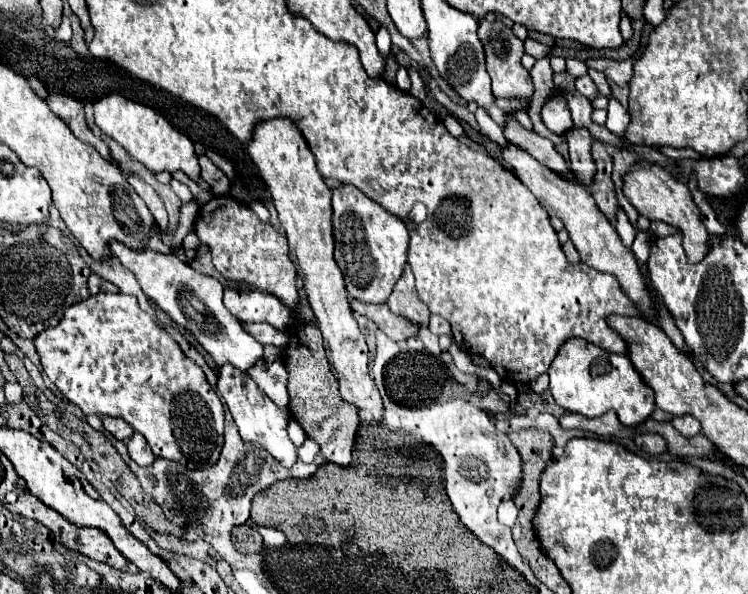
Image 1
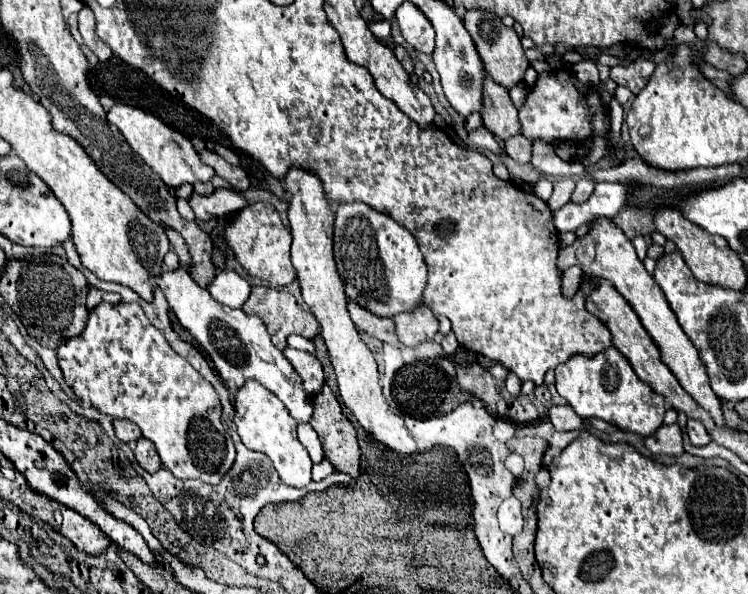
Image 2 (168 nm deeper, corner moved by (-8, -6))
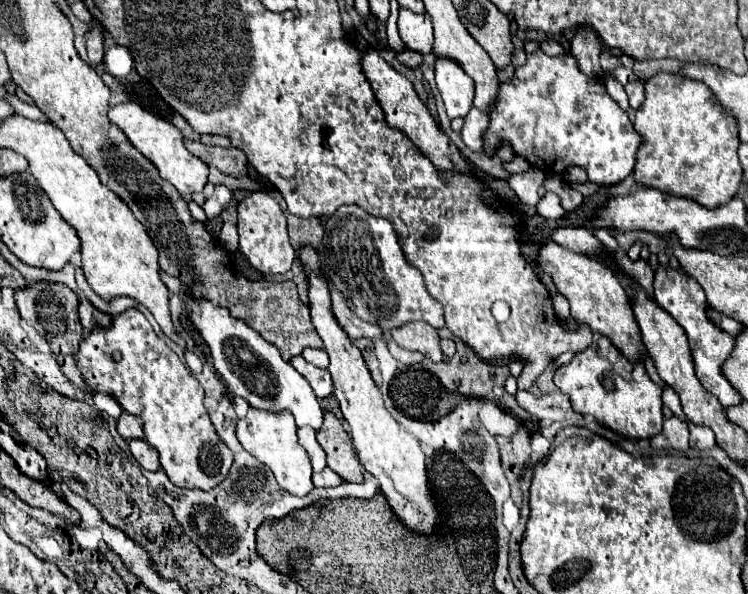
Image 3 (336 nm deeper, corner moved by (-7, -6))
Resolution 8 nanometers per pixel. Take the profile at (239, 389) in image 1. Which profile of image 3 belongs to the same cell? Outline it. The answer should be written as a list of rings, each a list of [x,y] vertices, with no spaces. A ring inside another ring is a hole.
[[[251,406],[247,416],[239,418],[239,422],[237,422],[237,438],[239,438],[241,446],[245,450],[249,450],[265,466],[271,468],[277,484],[283,490],[287,490],[295,496],[305,496],[313,490],[311,462],[309,462],[309,456],[303,450],[303,446],[297,442],[295,430],[297,430],[297,426],[295,426],[293,414],[289,410],[265,412],[265,410],[257,410],[257,408]]]

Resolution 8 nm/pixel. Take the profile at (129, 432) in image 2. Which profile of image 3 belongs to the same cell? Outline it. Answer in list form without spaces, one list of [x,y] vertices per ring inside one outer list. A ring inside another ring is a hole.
[[[123,412],[123,416],[117,420],[117,432],[121,438],[125,438],[127,442],[133,438],[143,438],[143,428],[141,428],[141,420],[137,420],[137,416]]]

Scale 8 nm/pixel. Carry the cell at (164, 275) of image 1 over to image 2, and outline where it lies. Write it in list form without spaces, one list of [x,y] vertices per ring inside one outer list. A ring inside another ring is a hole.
[[[178,268],[174,272],[172,270],[162,272],[156,278],[156,282],[162,288],[170,308],[178,316],[180,324],[208,352],[218,376],[224,380],[228,390],[234,392],[242,388],[246,380],[256,380],[284,402],[284,406],[290,410],[290,416],[296,422],[308,422],[312,418],[314,408],[312,402],[308,400],[310,394],[304,390],[302,378],[298,376],[294,366],[286,360],[286,356],[272,344],[270,334],[258,316],[250,316],[250,314],[246,316],[240,308],[228,308],[216,302],[208,290],[200,288],[192,280],[186,268]]]

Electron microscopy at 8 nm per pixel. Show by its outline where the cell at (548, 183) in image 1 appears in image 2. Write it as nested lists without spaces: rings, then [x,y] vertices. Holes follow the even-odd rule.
[[[598,218],[596,222],[592,222],[592,230],[584,238],[578,238],[572,246],[566,246],[564,252],[558,254],[558,270],[564,272],[570,266],[580,266],[586,274],[600,276],[614,284],[614,288],[628,300],[632,310],[638,314],[642,326],[646,328],[646,332],[660,350],[660,360],[666,366],[670,366],[670,372],[678,378],[680,386],[714,418],[718,426],[724,426],[720,400],[718,396],[714,396],[710,388],[706,366],[702,364],[698,350],[694,348],[690,338],[682,332],[674,312],[670,310],[666,298],[662,296],[662,290],[658,288],[654,278],[646,272],[644,264],[636,256],[632,242],[622,234],[622,230],[616,228],[616,224],[612,224],[608,218]]]

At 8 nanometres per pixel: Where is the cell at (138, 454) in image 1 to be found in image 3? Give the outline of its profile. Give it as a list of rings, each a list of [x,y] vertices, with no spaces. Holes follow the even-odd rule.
[[[131,440],[131,442],[129,442],[129,448],[131,448],[131,454],[135,456],[135,460],[137,460],[145,470],[151,470],[151,472],[153,472],[153,470],[159,470],[159,468],[161,468],[157,450],[153,450],[147,440]]]

